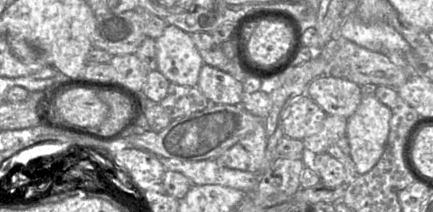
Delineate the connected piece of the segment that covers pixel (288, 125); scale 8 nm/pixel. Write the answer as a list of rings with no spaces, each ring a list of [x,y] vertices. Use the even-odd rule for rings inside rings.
[[[308,95],[295,97],[280,112],[282,135],[303,140],[317,133],[327,116],[327,113]]]

